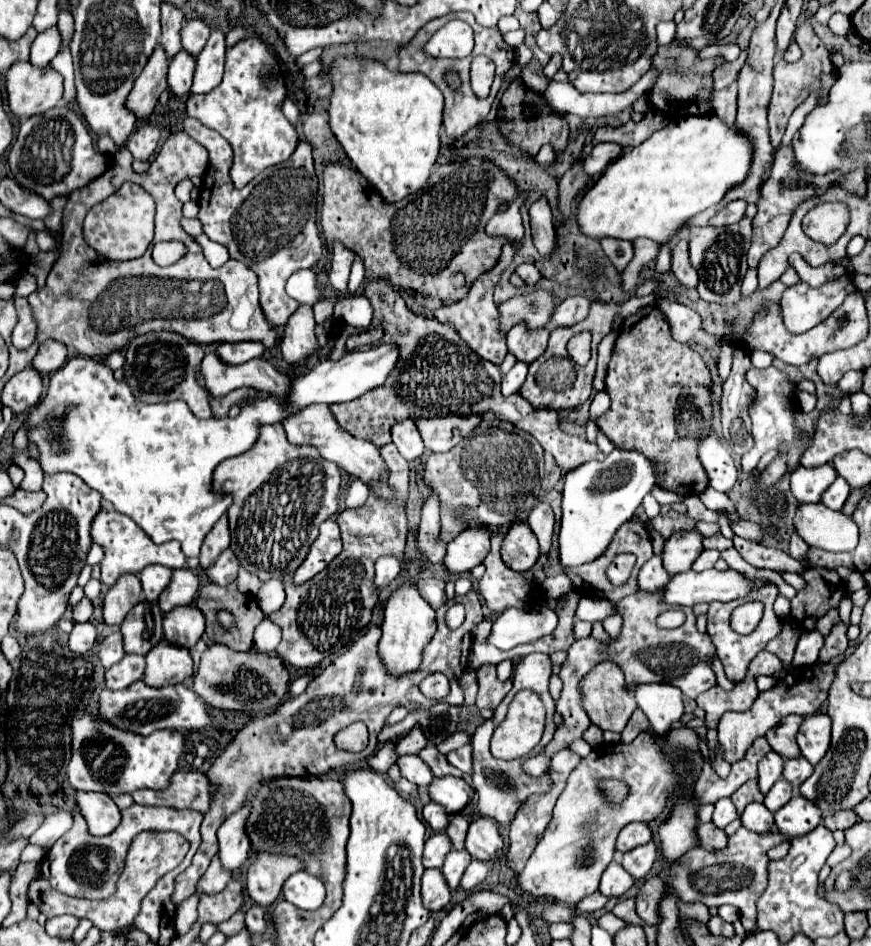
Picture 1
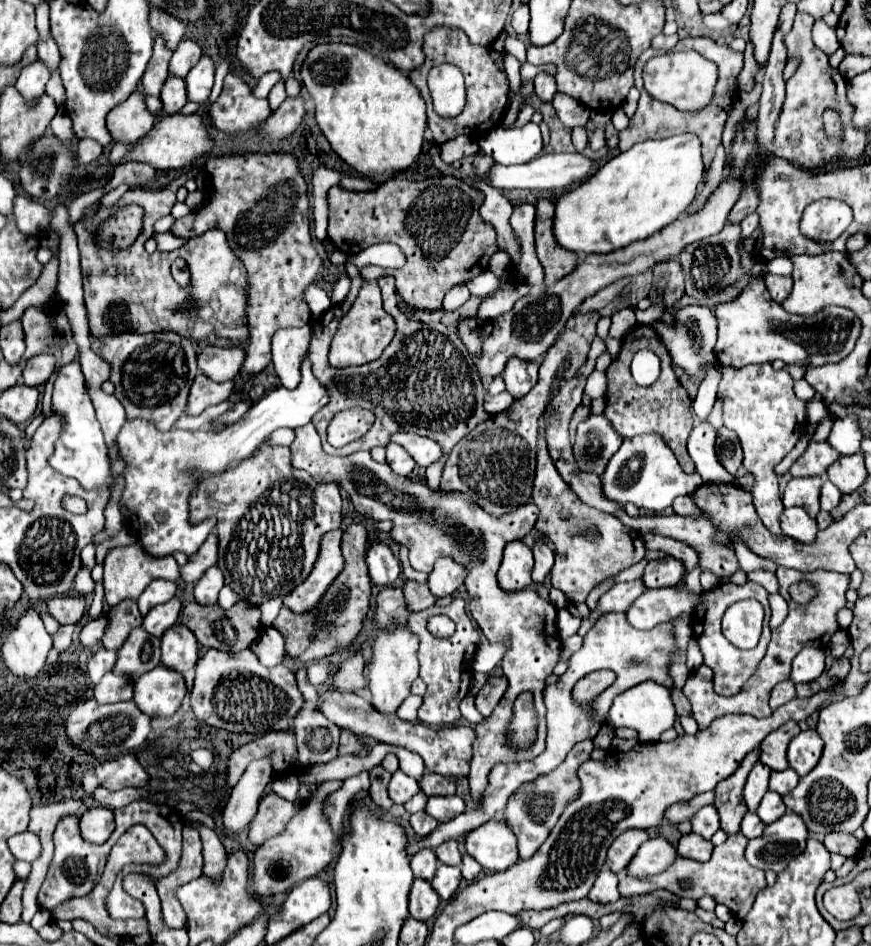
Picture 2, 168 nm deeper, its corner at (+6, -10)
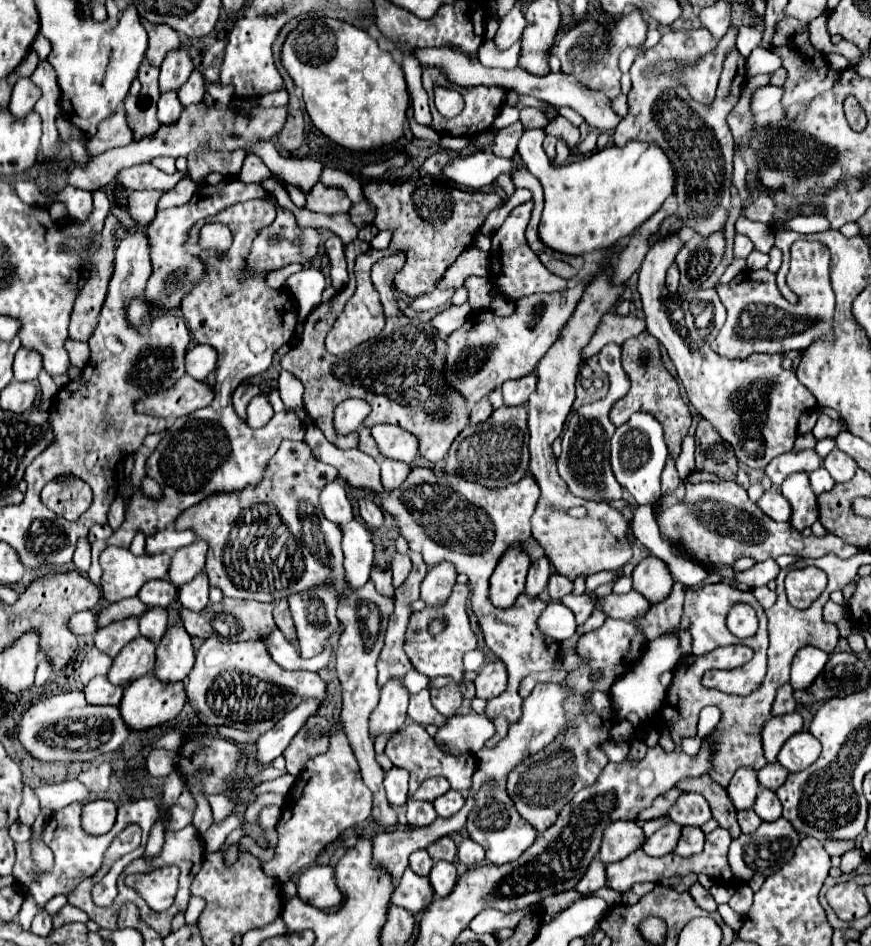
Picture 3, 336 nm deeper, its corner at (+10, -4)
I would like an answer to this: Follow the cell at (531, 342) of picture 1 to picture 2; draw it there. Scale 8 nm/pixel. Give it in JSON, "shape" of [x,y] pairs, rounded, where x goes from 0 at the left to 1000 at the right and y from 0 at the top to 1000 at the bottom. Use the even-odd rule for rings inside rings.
{"shape":[[[586,379],[576,399],[581,403],[581,413],[590,422],[597,422],[615,407],[618,384],[602,384],[602,379]]]}

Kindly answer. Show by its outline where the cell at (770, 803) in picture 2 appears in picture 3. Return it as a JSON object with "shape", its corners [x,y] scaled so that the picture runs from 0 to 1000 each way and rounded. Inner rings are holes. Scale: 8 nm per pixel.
{"shape":[[[875,834],[868,842],[866,857],[868,857],[868,862],[875,864],[875,868],[889,868],[889,866],[896,866],[898,851],[896,851],[896,845],[891,842],[889,836]]]}

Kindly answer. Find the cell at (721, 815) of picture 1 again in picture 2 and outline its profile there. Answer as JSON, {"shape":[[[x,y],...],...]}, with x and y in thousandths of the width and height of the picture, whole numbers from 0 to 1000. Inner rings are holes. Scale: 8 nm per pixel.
{"shape":[[[820,851],[806,853],[797,864],[794,864],[794,876],[797,881],[806,883],[808,887],[817,887],[817,883],[827,876],[827,864]]]}

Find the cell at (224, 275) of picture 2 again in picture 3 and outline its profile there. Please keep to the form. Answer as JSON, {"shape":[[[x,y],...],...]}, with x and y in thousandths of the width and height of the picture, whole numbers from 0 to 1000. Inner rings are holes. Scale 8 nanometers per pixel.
{"shape":[[[241,236],[234,238],[230,244],[230,259],[234,263],[250,263],[253,267],[259,265],[266,257],[266,248],[264,242],[257,240],[255,236]]]}

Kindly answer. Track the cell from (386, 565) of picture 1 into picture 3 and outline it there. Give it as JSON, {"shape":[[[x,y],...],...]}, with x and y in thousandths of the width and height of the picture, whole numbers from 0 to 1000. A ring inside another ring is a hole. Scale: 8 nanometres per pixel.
{"shape":[[[423,523],[420,525],[413,525],[411,527],[411,534],[413,534],[413,547],[418,549],[420,555],[425,555],[425,557],[439,555],[439,551],[441,551],[439,538]]]}

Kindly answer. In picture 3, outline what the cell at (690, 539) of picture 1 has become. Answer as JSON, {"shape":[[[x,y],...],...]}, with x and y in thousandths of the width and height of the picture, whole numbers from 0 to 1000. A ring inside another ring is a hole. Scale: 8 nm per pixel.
{"shape":[[[755,589],[737,591],[726,606],[726,614],[728,614],[728,623],[735,629],[744,631],[749,640],[762,635],[769,629],[772,618],[774,618],[765,595],[758,593]]]}

